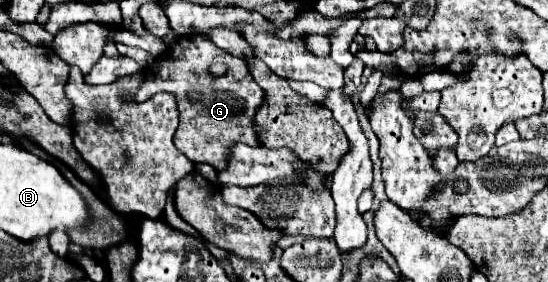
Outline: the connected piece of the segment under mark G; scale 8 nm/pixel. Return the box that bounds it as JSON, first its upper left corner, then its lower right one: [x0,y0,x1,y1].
[120,34,264,170]

